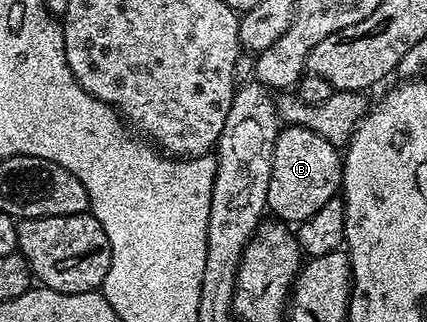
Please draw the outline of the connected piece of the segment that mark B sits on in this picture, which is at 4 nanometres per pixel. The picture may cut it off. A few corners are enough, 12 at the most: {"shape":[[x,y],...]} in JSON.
{"shape":[[308,127],[279,132],[267,210],[316,215],[342,187],[343,154]]}

